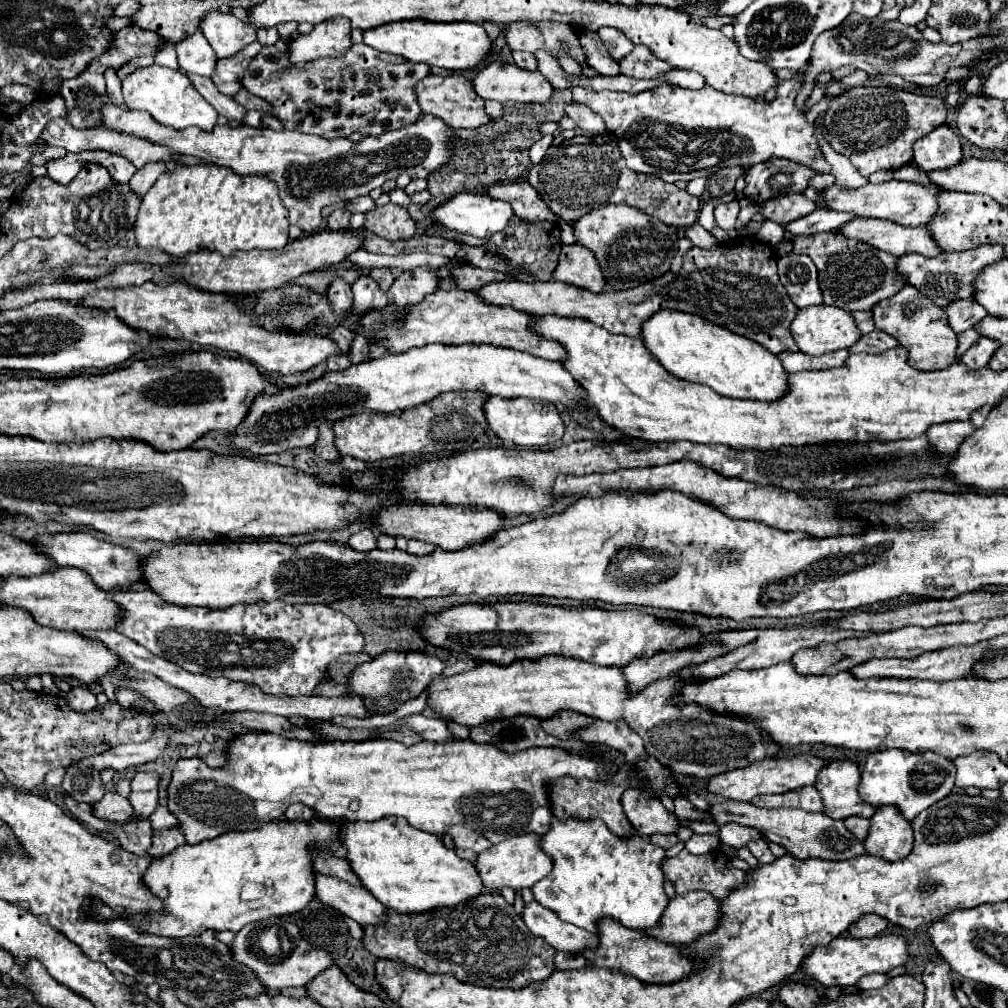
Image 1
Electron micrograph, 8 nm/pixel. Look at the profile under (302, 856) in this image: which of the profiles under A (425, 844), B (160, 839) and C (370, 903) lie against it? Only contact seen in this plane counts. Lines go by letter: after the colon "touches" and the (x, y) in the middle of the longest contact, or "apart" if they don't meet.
A: touches (343, 841)
B: touches (171, 852)
C: touches (315, 884)

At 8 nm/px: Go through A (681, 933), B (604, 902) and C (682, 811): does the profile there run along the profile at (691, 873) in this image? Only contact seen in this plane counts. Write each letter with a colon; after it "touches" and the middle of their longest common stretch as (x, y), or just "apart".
A: touches (703, 891)
B: touches (662, 869)
C: apart

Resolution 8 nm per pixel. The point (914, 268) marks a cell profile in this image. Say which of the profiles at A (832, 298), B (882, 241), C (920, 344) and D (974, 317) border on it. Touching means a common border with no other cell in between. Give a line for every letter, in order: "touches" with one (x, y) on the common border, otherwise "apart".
A: touches (899, 272)
B: touches (920, 254)
C: touches (925, 295)
D: touches (959, 299)

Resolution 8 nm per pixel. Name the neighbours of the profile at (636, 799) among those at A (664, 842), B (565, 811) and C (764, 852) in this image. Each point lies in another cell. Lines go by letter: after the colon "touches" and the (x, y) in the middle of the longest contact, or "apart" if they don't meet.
A: touches (661, 833)
B: touches (625, 814)
C: apart

